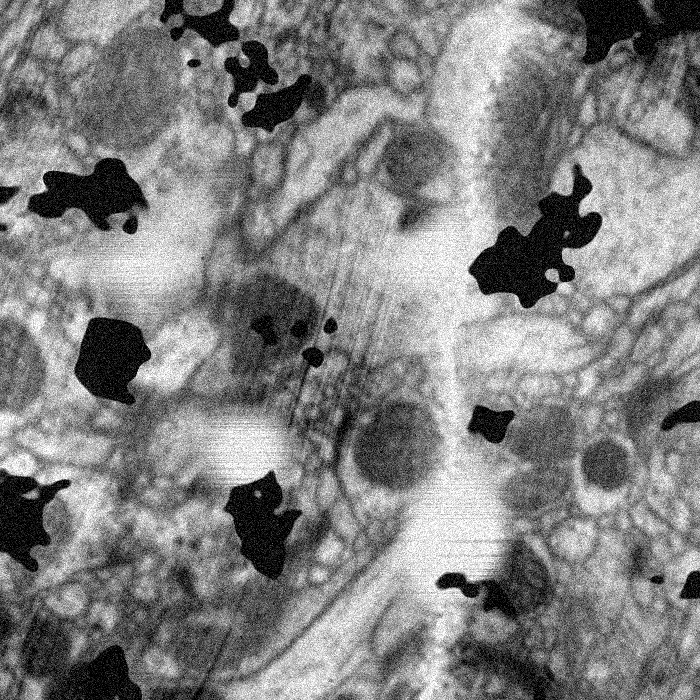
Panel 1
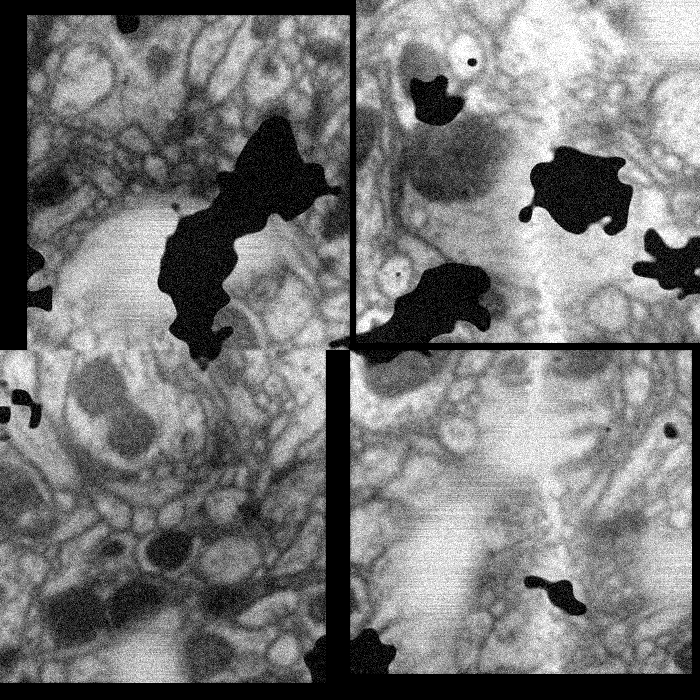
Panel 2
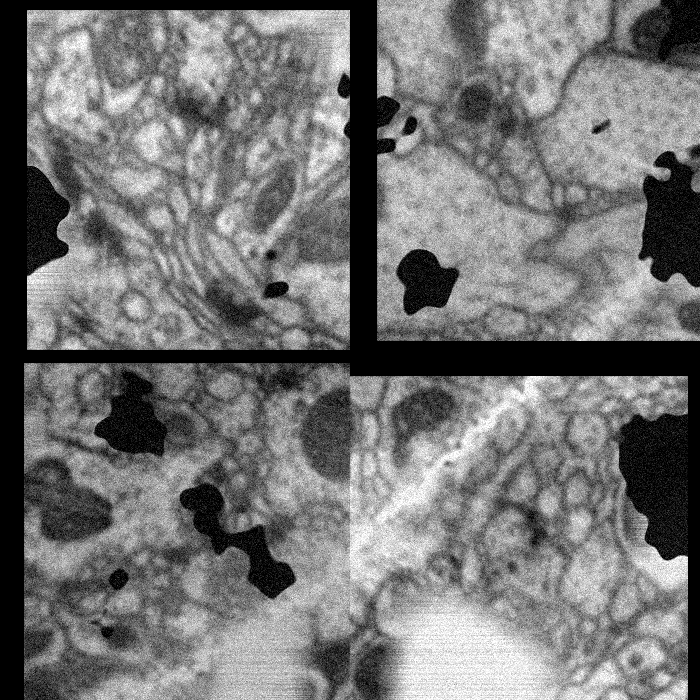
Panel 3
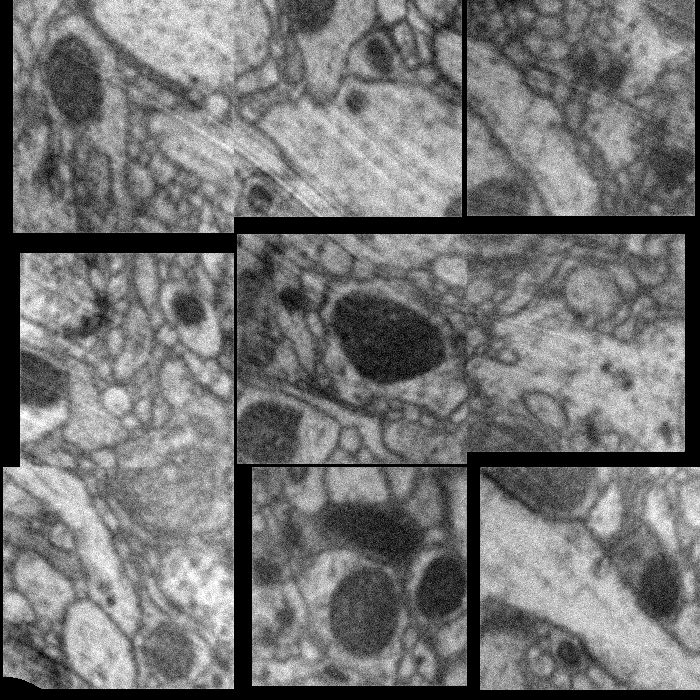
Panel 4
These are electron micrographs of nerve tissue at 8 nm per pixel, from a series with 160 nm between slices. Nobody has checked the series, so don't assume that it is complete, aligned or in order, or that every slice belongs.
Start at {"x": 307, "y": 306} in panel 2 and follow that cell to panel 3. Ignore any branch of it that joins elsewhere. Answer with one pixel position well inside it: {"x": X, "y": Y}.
{"x": 173, "y": 377}

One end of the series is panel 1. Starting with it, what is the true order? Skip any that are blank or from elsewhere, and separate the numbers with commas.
1, 4, 3, 2

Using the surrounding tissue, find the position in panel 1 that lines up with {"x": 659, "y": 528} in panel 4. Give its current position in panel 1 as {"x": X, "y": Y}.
{"x": 90, "y": 635}

